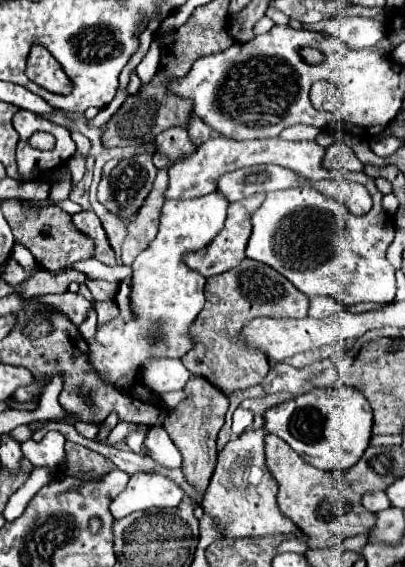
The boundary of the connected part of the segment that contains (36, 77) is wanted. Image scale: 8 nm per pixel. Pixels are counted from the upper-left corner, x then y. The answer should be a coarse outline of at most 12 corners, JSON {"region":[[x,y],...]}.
{"region":[[32,47],[26,75],[52,93],[68,95],[70,77],[44,47]]}

